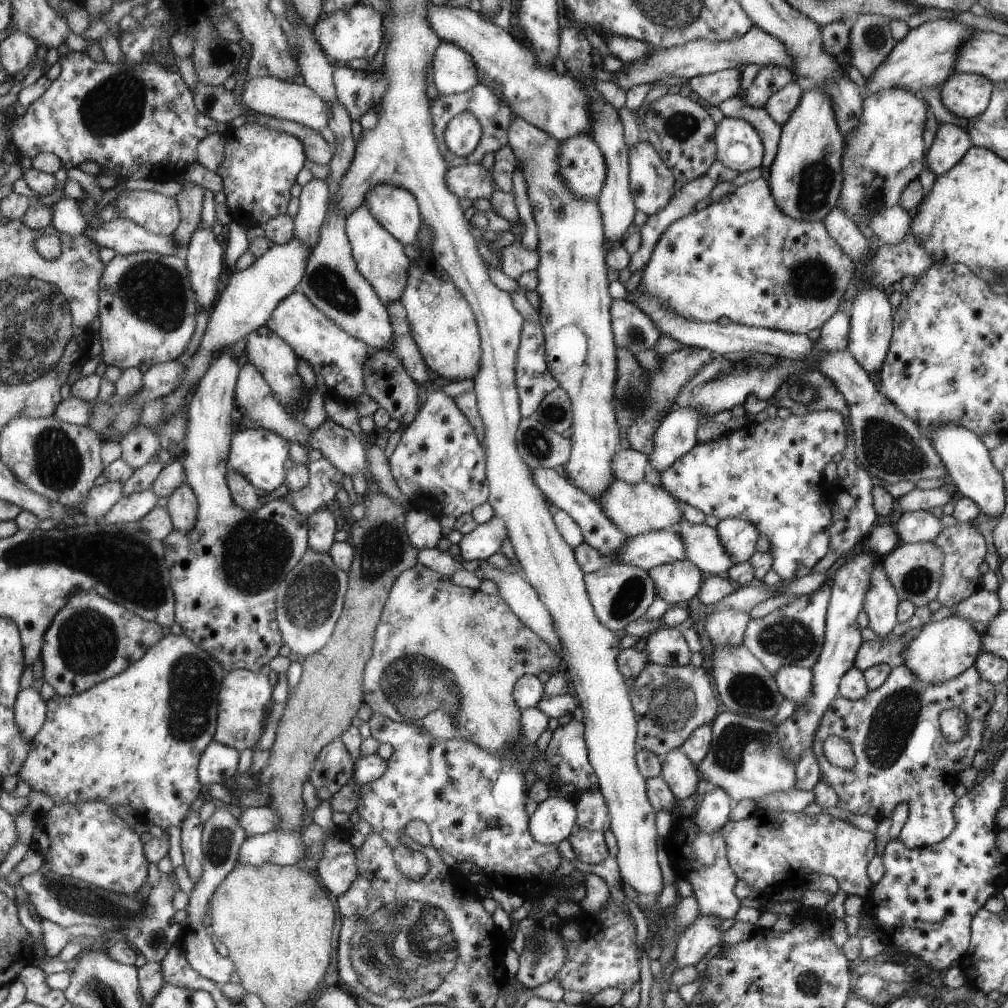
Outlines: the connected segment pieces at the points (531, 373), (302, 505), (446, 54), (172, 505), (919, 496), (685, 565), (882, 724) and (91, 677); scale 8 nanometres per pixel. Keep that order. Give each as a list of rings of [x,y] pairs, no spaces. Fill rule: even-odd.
[[[525,320],[515,365],[522,418],[533,417],[541,400],[550,391],[560,387],[559,382],[549,373],[544,351],[543,326]]]
[[[326,457],[311,462],[309,468],[309,485],[299,491],[287,493],[282,500],[287,500],[299,512],[309,517],[315,510],[327,506],[342,487],[343,472]]]
[[[440,40],[432,66],[433,86],[439,95],[462,94],[480,84],[472,57],[453,42]]]
[[[188,483],[177,488],[177,491],[165,500],[165,507],[171,512],[176,532],[193,532],[193,528],[197,526],[197,520],[200,519],[200,505],[197,494]]]
[[[916,487],[895,498],[893,500],[892,508],[899,508],[901,512],[908,511],[928,511],[929,508],[935,508],[937,506],[946,508],[947,503],[951,499],[945,490],[937,488],[934,490],[918,490]]]
[[[688,559],[659,565],[651,571],[647,571],[647,574],[651,576],[651,580],[655,584],[655,590],[657,590],[659,599],[663,599],[667,604],[674,605],[679,605],[680,602],[687,602],[687,600],[696,596],[705,577],[704,573],[700,569],[697,569]]]
[[[897,666],[889,672],[888,679],[881,684],[881,687],[868,691],[858,700],[851,701],[837,696],[821,716],[812,741],[813,754],[819,764],[822,777],[821,782],[824,780],[825,784],[837,794],[839,798],[837,807],[847,812],[850,811],[853,815],[871,817],[871,798],[873,798],[873,812],[878,821],[889,816],[897,802],[907,802],[909,817],[901,828],[900,840],[909,849],[925,849],[933,846],[944,840],[953,828],[956,828],[952,809],[957,803],[957,798],[953,794],[953,786],[959,782],[957,774],[972,766],[973,756],[981,746],[984,717],[989,712],[994,699],[993,685],[981,678],[974,667],[967,668],[956,678],[945,680],[940,684],[931,684],[931,682],[921,680],[915,673],[909,672],[907,666]],[[947,708],[961,708],[970,713],[967,734],[956,742],[948,742],[940,730],[940,713]],[[827,736],[837,736],[849,744],[851,754],[855,758],[855,764],[851,770],[843,770],[843,768],[829,764],[829,760],[823,754],[823,742]],[[917,806],[925,810],[935,810],[937,818],[919,818]]]
[[[95,590],[77,591],[69,600],[69,604],[61,612],[57,612],[52,627],[45,634],[44,651],[41,654],[44,665],[44,681],[46,681],[60,696],[71,697],[82,694],[105,680],[118,676],[127,670],[133,662],[138,662],[163,638],[163,628],[155,622],[143,619],[136,613],[129,612],[125,606],[117,604]]]

